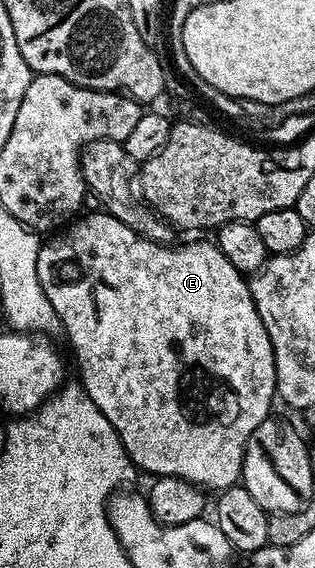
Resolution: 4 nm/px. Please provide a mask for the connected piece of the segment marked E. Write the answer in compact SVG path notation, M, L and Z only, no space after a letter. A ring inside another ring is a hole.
M84 213L66 228L52 233L48 237L51 239L48 242L46 239L40 245L37 256L37 280L41 280L41 288L45 288L45 296L49 296L53 312L57 312L62 333L67 333L67 338L71 341L71 350L75 353L76 364L79 365L78 381L89 400L93 400L93 404L101 408L105 420L113 424L125 452L131 457L132 466L142 473L144 470L145 473L151 474L150 476L180 478L192 482L194 486L207 492L227 490L240 481L249 436L253 436L255 429L272 413L271 401L274 403L277 398L273 344L253 304L248 279L240 274L237 268L233 268L229 260L225 260L214 241L187 242L184 246L162 246L159 242L151 242L155 240L139 234L132 226L125 225L111 214L98 213Z

